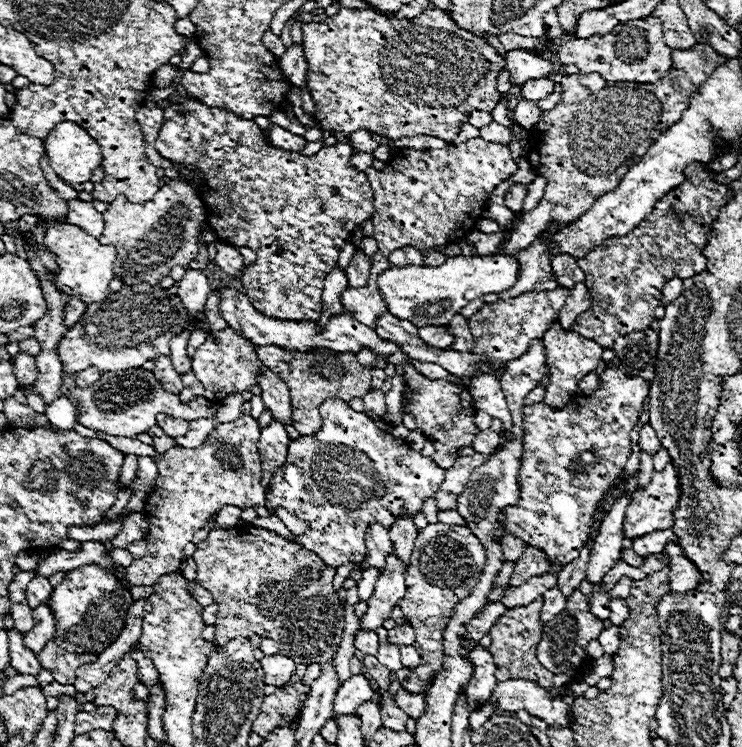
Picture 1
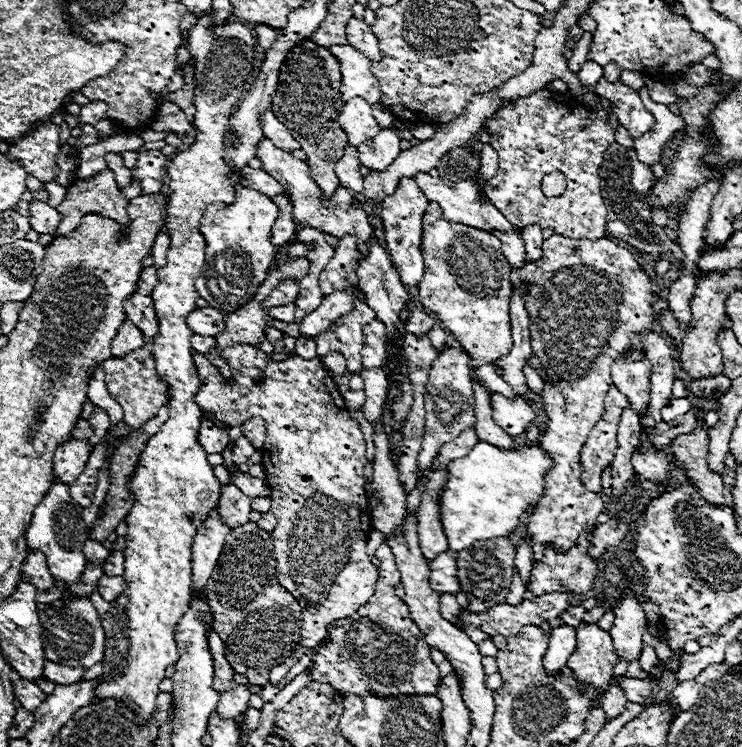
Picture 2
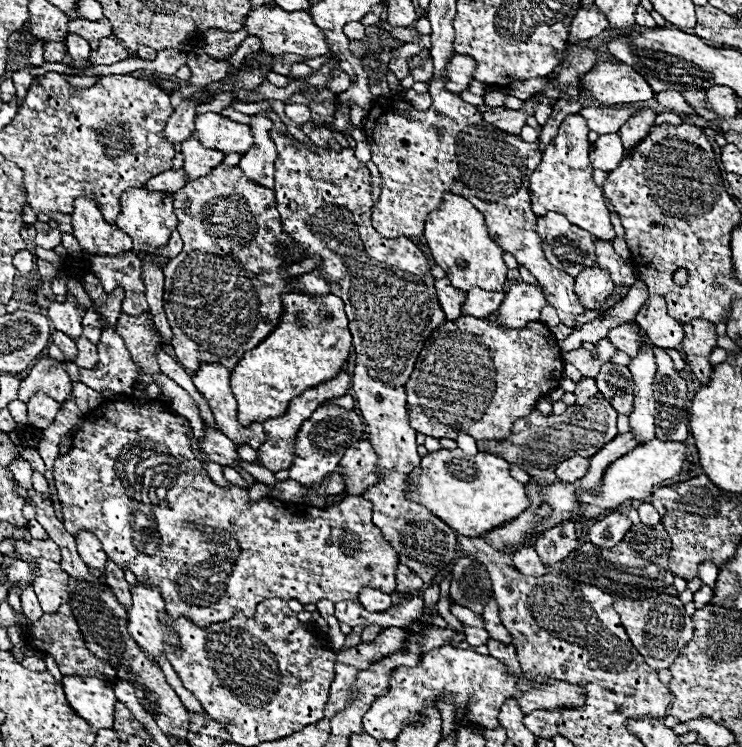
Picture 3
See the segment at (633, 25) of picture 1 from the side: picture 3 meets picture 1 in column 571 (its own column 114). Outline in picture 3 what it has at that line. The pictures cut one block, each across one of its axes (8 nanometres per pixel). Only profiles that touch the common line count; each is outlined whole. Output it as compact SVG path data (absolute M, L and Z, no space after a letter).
M102 38L98 50L90 54L90 62L92 62L92 64L104 64L104 66L110 66L110 64L116 64L116 62L126 60L128 56L132 56L132 52L128 52L118 40Z

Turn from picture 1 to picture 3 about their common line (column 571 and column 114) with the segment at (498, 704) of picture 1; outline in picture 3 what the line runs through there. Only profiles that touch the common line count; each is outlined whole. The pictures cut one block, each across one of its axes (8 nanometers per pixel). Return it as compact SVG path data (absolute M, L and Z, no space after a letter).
M64 676L64 694L78 716L90 720L94 728L112 728L114 704L118 702L110 682L88 676Z

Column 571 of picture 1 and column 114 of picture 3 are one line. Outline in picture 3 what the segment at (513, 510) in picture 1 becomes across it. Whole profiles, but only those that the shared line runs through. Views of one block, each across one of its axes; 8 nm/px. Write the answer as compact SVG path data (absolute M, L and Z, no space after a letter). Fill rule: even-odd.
M126 400L126 402L112 402L112 406L104 406L104 408L98 408L100 412L96 412L96 414L90 414L90 418L94 418L94 420L86 420L82 426L80 426L80 430L74 434L74 448L78 448L78 454L90 454L90 456L58 456L56 458L56 464L54 464L54 484L56 484L56 490L58 490L58 496L60 496L60 502L62 502L62 512L64 512L64 526L66 526L66 530L72 534L72 536L78 536L78 532L90 532L90 534L94 534L100 542L102 542L102 548L104 548L104 552L108 554L108 558L110 560L114 560L122 570L130 570L130 572L134 572L136 574L136 578L138 580L144 580L144 578L148 578L148 584L150 586L154 586L154 588L158 588L160 590L160 594L164 596L164 602L166 602L166 610L168 610L168 614L174 618L174 620L178 620L178 618L188 618L190 622L194 622L194 624L198 624L198 626L202 626L202 628L208 628L208 626L212 626L212 624L216 624L216 622L226 622L226 620L230 620L234 614L238 614L240 610L246 614L246 616L254 616L254 612L256 612L256 606L262 602L262 600L268 600L268 598L282 598L282 600L290 600L290 598L296 598L300 604L316 604L318 600L322 600L322 598L328 598L328 600L332 600L332 602L342 602L342 600L356 600L358 598L358 594L360 594L360 590L364 590L364 588L374 588L374 590L382 590L382 592L386 592L386 594L392 594L394 592L394 588L396 588L396 576L394 576L394 572L396 572L396 568L398 568L398 556L396 556L396 552L390 548L390 544L388 544L388 540L382 536L382 532L380 532L380 528L376 528L374 524L372 524L372 504L370 504L370 500L364 500L362 496L346 496L342 502L338 502L338 504L334 504L334 506L326 506L326 508L314 508L314 506L308 506L308 504L286 504L286 502L280 502L280 500L276 500L276 498L262 498L262 500L251 502L248 496L248 490L242 490L242 488L238 488L238 486L230 486L228 490L224 490L224 488L220 488L220 486L216 486L214 482L212 482L212 478L208 476L208 472L202 468L202 462L200 460L196 460L194 458L194 454L192 454L192 448L190 448L190 438L186 436L186 428L184 428L184 418L182 416L176 416L172 410L170 410L170 406L166 404L166 402L158 402L158 400L152 400L152 402L142 402L142 400ZM106 414L110 414L110 420L96 420L98 416L100 418L104 418ZM156 454L166 454L166 456L170 456L170 470L160 470L160 466L164 464L164 458L160 458L160 456L156 456ZM152 456L156 456L156 458L152 458ZM148 458L152 458L152 468L156 468L156 470L136 470L138 466L140 468L144 468L144 462L148 460ZM166 478L166 486L162 486L162 480ZM150 480L150 482L148 482ZM144 482L148 482L150 486L146 486ZM140 514L142 514L142 526L138 528L138 520L140 520Z

